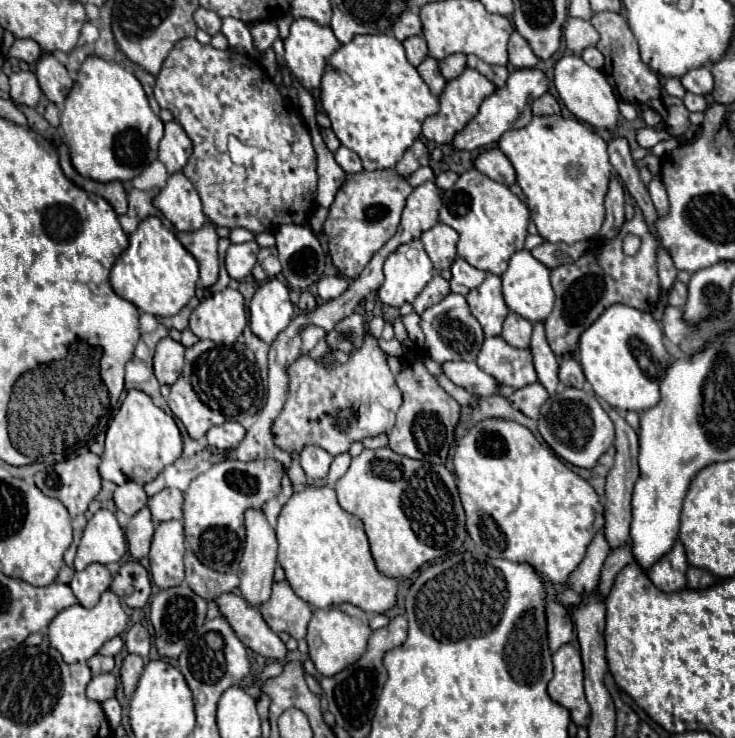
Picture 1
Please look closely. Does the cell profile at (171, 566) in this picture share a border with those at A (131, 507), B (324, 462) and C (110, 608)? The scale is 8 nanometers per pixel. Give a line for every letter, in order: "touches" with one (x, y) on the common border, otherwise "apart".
A: apart
B: apart
C: apart

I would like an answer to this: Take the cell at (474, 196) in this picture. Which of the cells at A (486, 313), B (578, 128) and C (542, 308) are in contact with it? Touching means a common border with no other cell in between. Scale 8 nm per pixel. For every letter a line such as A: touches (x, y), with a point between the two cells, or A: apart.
A: touches (494, 274)
B: touches (528, 211)
C: touches (509, 259)

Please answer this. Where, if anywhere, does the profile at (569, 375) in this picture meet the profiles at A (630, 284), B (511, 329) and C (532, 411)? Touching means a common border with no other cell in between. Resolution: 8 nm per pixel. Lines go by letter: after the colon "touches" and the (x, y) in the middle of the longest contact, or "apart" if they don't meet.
A: touches (569, 353)
B: apart
C: apart

